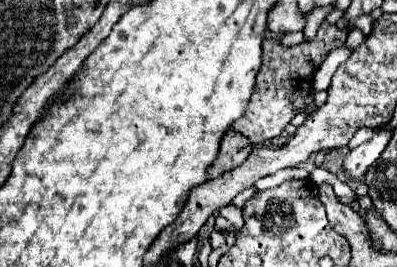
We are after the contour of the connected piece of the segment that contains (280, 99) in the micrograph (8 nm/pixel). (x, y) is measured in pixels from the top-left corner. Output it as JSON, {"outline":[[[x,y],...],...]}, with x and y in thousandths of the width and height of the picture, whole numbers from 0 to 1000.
{"outline":[[[824,75],[809,90],[798,135],[783,157],[763,157],[733,180],[713,180],[698,150],[668,150],[662,157],[662,240],[647,277],[642,345],[632,360],[627,404],[607,449],[587,464],[587,487],[622,509],[637,539],[657,539],[668,524],[683,524],[713,494],[713,479],[733,457],[733,442],[763,412],[778,390],[778,412],[788,412],[788,367],[783,367],[783,307],[798,247],[814,232],[829,187],[854,180],[869,165],[874,112],[854,112],[844,90],[829,90]]]}

